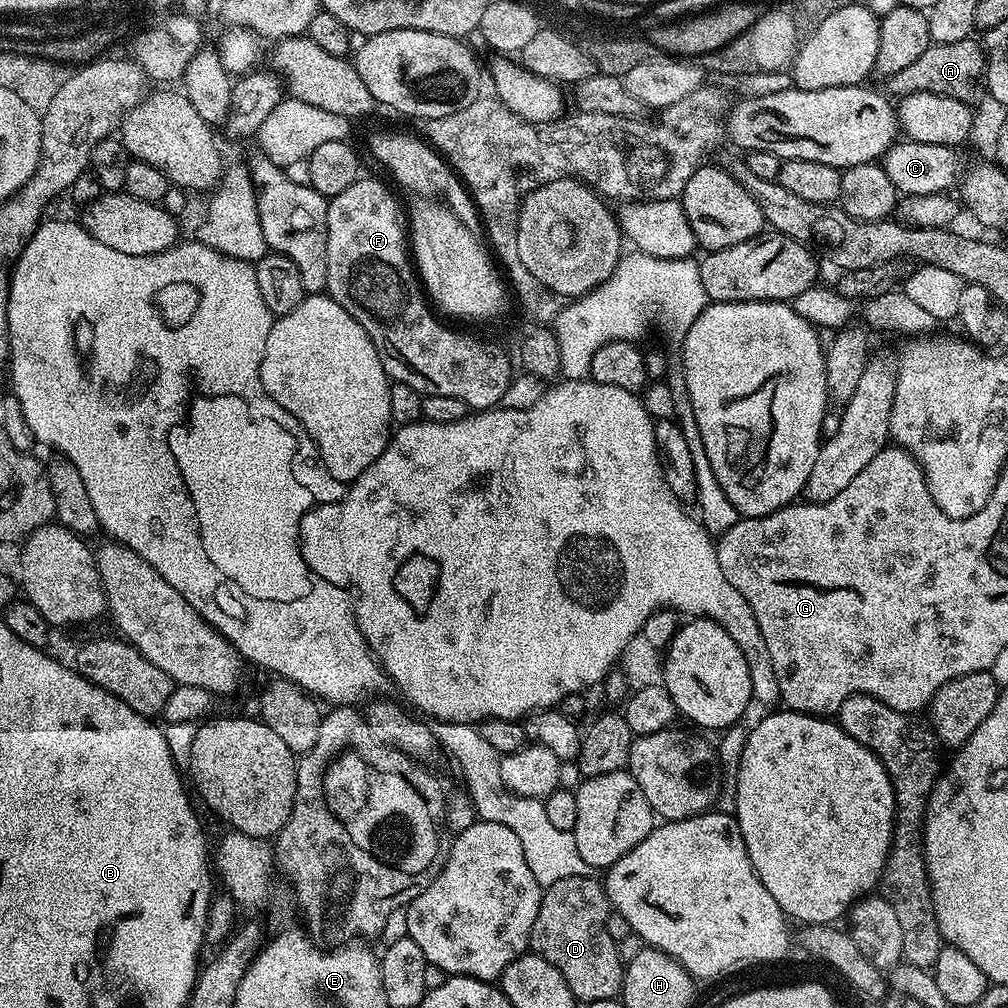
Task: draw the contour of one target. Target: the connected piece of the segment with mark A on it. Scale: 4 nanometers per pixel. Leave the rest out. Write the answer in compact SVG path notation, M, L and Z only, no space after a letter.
M969 38L962 42L949 44L931 43L924 54L919 55L910 66L887 77L887 91L893 97L909 96L919 92L942 94L950 98L958 98L965 102L972 102L979 92L982 92L984 83L984 50L975 39Z

